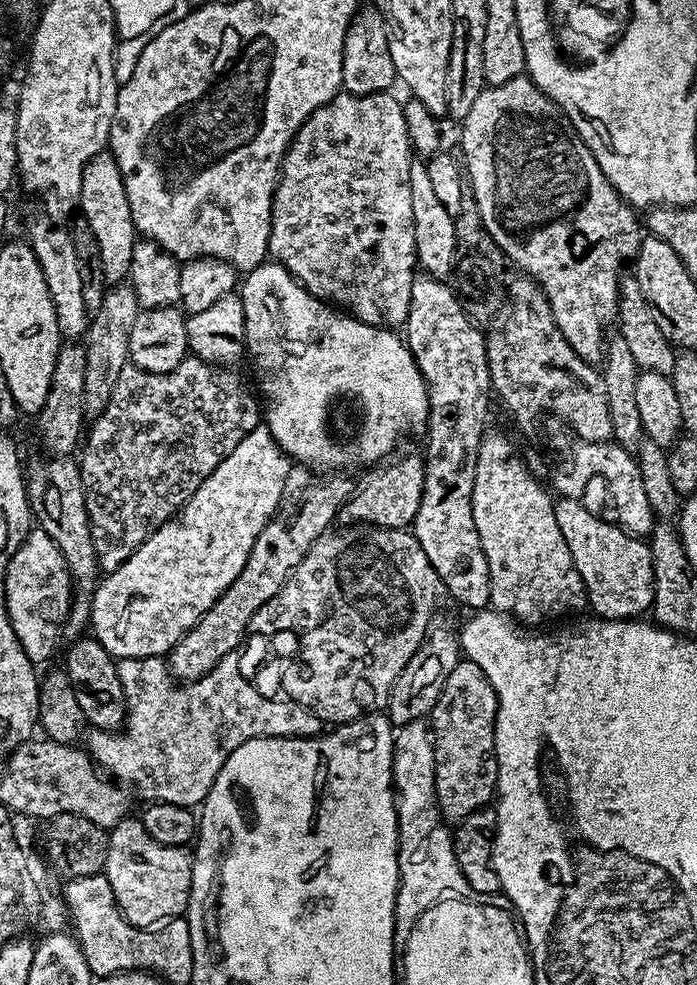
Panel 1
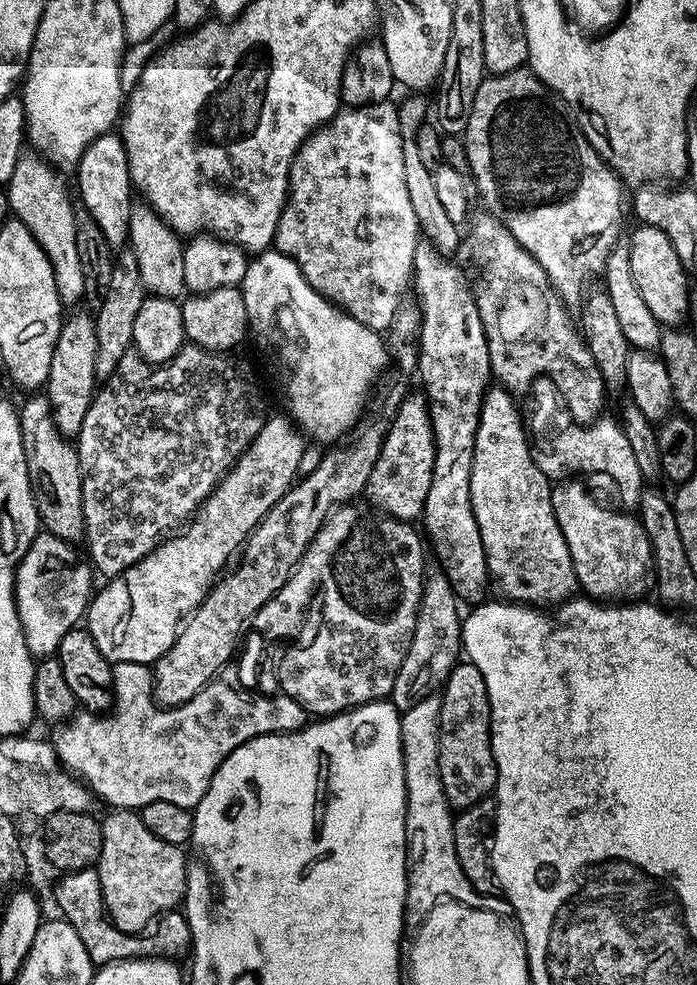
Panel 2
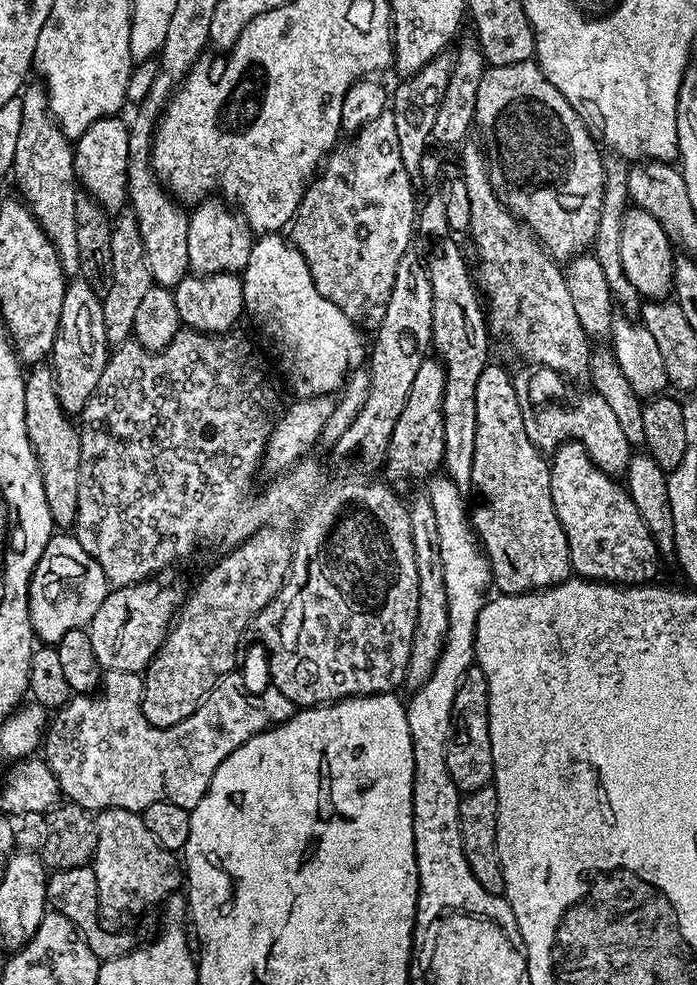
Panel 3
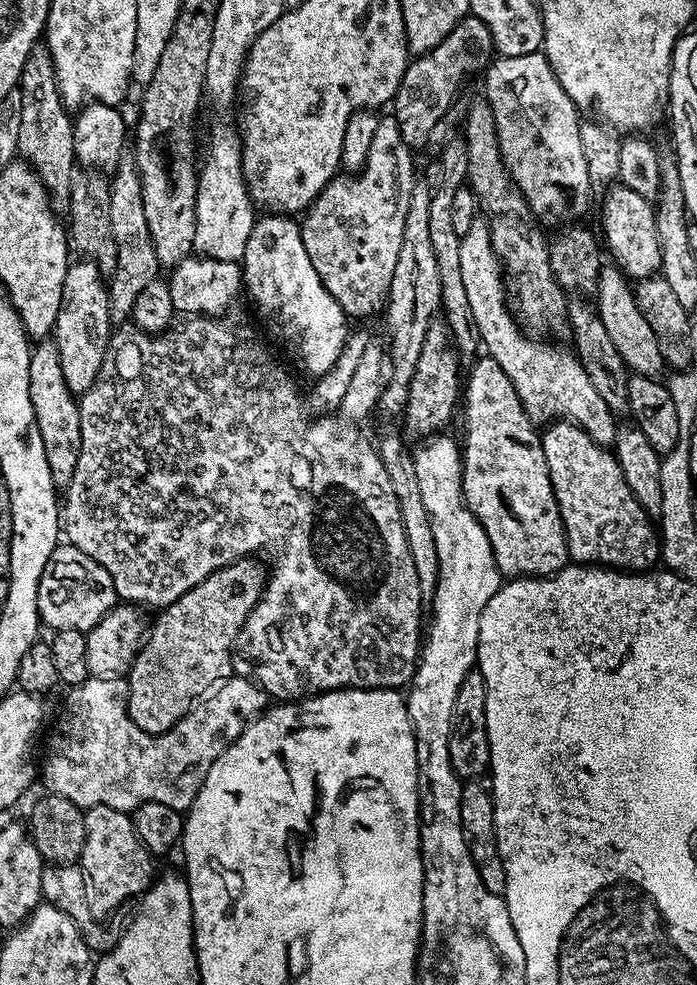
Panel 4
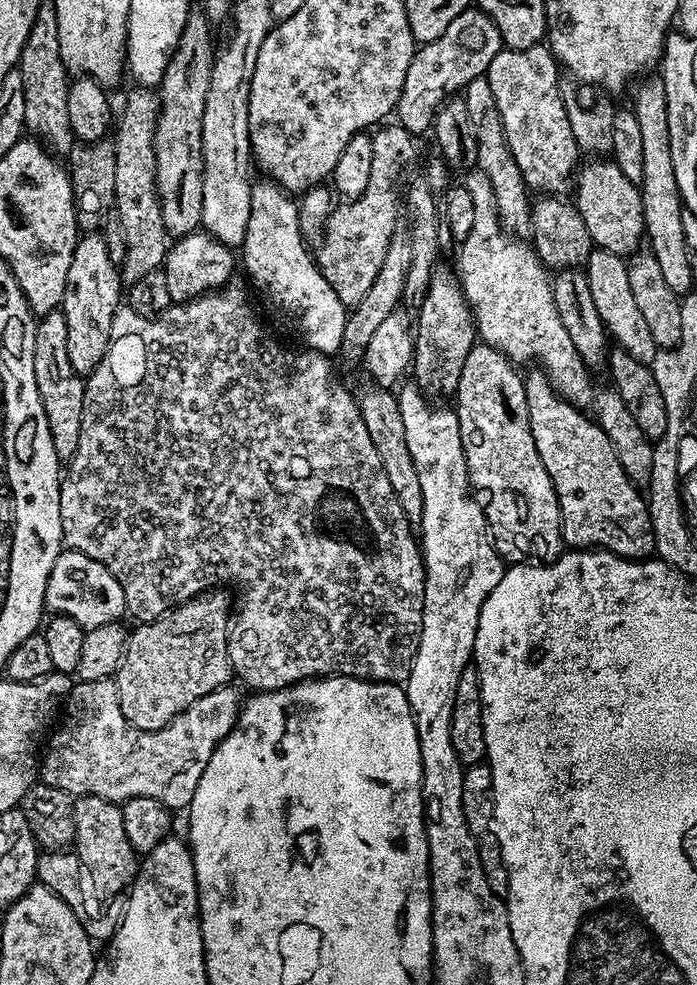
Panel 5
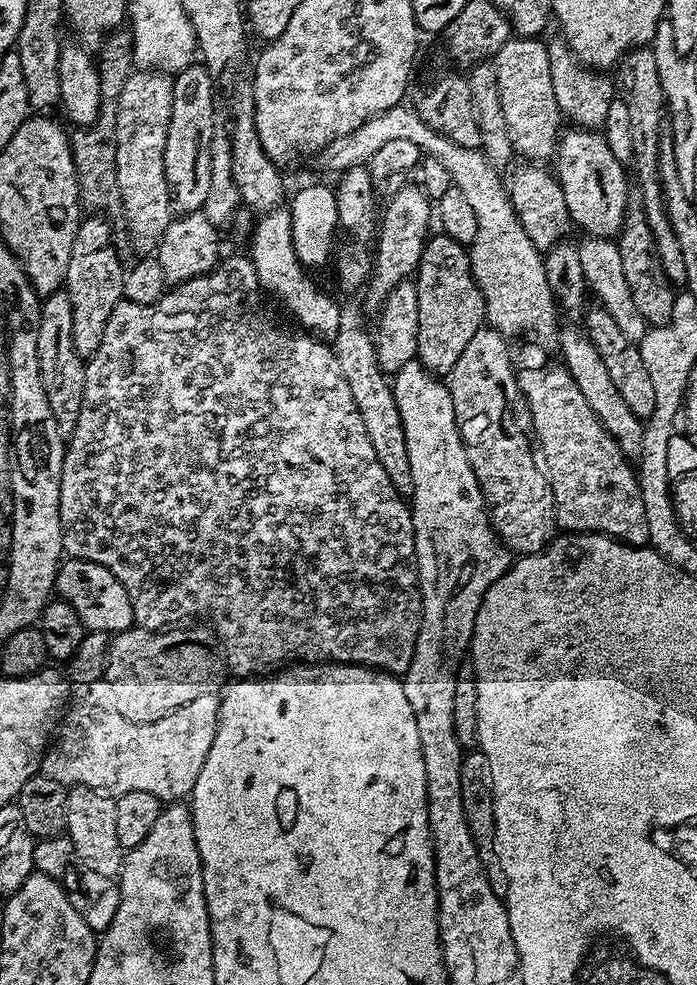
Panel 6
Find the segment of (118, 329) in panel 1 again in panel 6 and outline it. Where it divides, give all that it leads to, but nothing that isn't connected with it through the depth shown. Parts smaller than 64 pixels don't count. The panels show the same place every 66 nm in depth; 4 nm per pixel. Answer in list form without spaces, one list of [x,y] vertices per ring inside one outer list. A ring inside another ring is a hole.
[[[136,70],[126,78],[122,94],[116,99],[116,169],[118,194],[122,194],[122,210],[133,249],[140,254],[155,253],[162,242],[166,226],[174,218],[172,199],[166,186],[166,130],[170,130],[170,106],[174,102],[172,80],[163,72]]]

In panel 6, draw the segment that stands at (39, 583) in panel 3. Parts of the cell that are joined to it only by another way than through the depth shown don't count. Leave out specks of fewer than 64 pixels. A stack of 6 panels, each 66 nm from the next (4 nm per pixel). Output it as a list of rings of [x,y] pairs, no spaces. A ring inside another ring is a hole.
[[[65,559],[56,569],[54,592],[57,597],[74,606],[78,618],[84,623],[88,632],[115,634],[133,627],[130,598],[122,582],[118,582],[118,578],[114,578],[114,574],[110,574],[110,570],[100,564],[89,560]]]

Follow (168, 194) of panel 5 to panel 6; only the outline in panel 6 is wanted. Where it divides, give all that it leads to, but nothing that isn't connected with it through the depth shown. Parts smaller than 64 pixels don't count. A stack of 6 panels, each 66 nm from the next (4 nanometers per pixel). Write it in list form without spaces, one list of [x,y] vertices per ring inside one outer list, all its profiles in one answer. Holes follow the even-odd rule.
[[[193,62],[182,69],[181,72],[175,73],[174,79],[172,80],[174,102],[170,106],[170,130],[166,130],[166,154],[164,155],[164,161],[166,162],[166,186],[168,187],[168,193],[172,199],[173,209],[180,214],[201,211],[206,202],[206,194],[210,194],[210,158],[212,157],[212,141],[214,139],[212,127],[216,124],[216,100],[212,97],[212,84],[214,84],[213,76],[209,74],[207,67],[200,62]]]

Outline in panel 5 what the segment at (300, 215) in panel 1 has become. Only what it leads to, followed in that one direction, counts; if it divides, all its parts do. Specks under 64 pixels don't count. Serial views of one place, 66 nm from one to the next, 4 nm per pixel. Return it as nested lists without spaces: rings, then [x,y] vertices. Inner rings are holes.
[[[396,122],[383,128],[372,136],[373,162],[365,192],[356,200],[337,203],[329,211],[328,221],[324,223],[318,240],[320,245],[314,248],[316,265],[348,310],[366,298],[366,290],[374,286],[374,278],[378,278],[378,270],[382,270],[382,258],[386,258],[386,250],[397,235],[396,215],[400,210],[402,212],[402,177],[407,164],[416,156],[413,133]]]

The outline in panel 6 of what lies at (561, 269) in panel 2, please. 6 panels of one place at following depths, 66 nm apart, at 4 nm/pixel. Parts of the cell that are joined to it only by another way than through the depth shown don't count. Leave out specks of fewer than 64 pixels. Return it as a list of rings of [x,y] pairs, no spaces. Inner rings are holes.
[[[531,36],[509,38],[497,50],[494,63],[498,74],[498,95],[502,98],[502,114],[506,114],[513,153],[528,162],[551,161],[556,155],[556,141],[562,135],[562,117],[554,98],[554,85],[550,82],[547,43]]]

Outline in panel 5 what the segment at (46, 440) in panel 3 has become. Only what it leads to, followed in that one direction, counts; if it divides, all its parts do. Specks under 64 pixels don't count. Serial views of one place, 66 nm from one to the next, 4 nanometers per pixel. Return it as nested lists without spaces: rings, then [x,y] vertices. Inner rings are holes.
[[[63,311],[48,312],[39,317],[34,338],[34,382],[38,382],[42,410],[46,410],[50,438],[54,440],[54,454],[58,454],[61,462],[67,462],[78,450],[78,438],[82,434],[86,380],[81,373],[74,370],[74,366],[70,366],[70,357],[66,351],[66,318]]]

